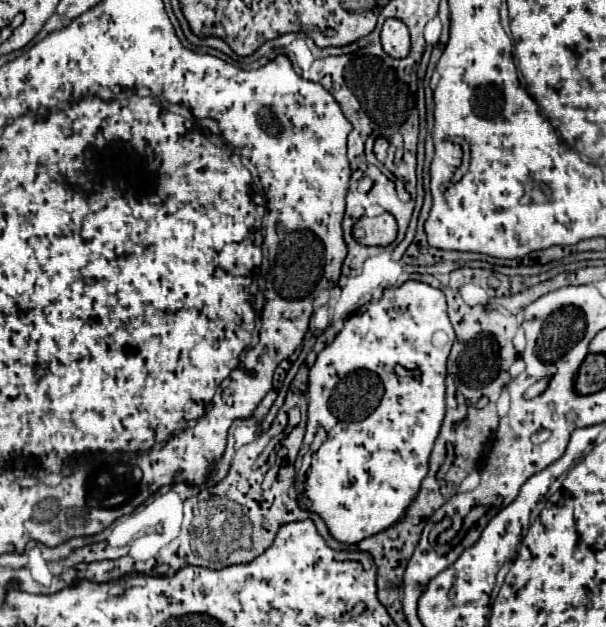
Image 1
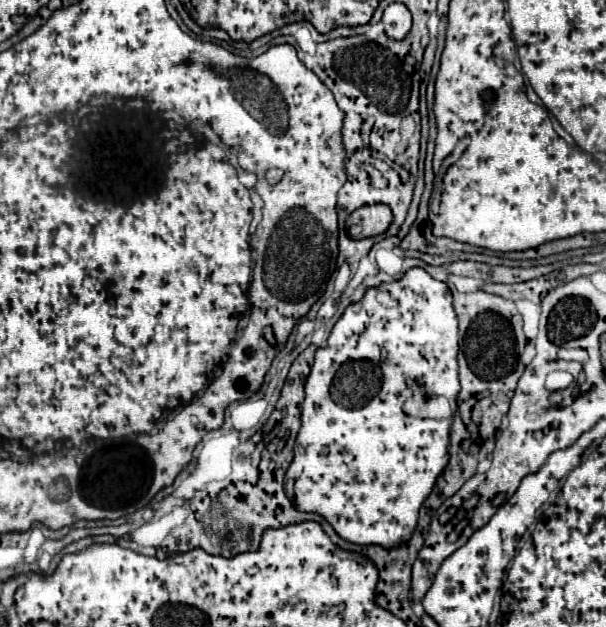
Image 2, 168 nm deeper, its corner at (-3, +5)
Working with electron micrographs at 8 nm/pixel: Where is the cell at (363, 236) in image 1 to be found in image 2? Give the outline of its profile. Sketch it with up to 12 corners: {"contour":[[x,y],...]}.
{"contour":[[385,204],[361,206],[349,216],[353,240],[387,232],[393,214]]}

